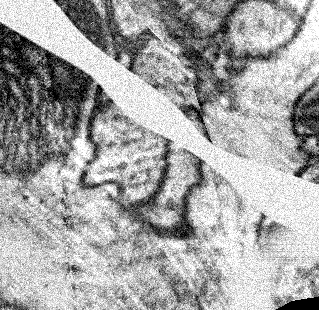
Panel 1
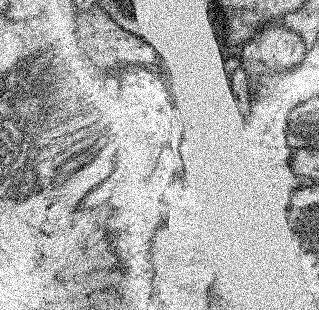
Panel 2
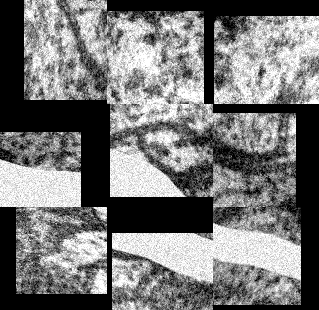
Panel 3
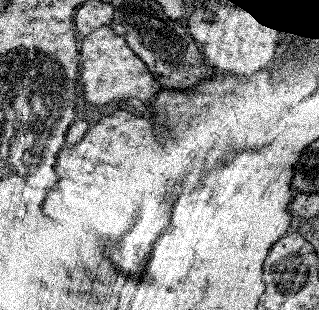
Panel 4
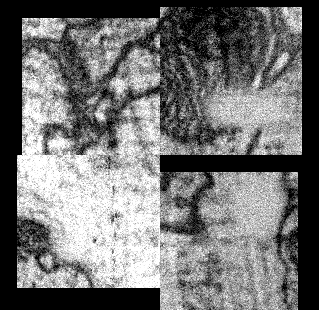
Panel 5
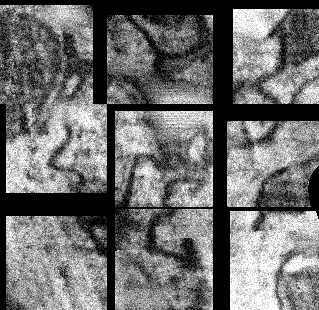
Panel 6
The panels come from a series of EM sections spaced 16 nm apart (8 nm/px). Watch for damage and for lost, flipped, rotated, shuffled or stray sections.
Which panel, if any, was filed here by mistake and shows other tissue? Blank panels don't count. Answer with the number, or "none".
3

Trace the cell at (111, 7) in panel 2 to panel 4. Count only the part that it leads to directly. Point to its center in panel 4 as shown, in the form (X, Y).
(169, 53)

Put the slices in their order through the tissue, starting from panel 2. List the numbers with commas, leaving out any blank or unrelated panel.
2, 6, 5, 1, 4

